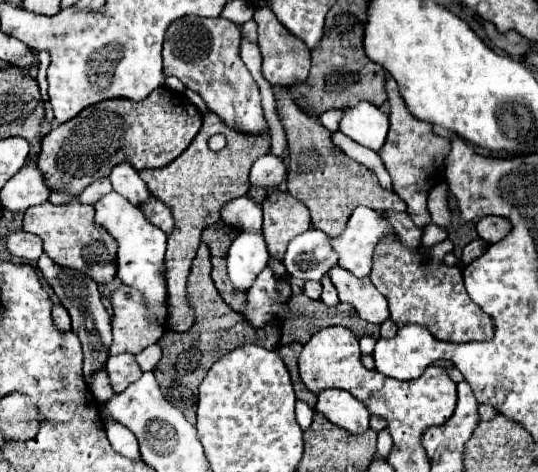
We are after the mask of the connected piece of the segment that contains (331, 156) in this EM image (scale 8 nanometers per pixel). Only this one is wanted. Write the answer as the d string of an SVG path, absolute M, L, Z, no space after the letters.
M272 87L276 99L276 113L292 143L292 167L288 171L288 193L306 203L316 229L326 235L338 235L348 221L348 215L356 205L366 205L370 209L390 209L406 211L406 203L394 193L378 183L378 177L368 167L350 159L346 153L336 149L328 139L328 129L320 127L316 119L304 115L296 103L290 99L286 87Z

